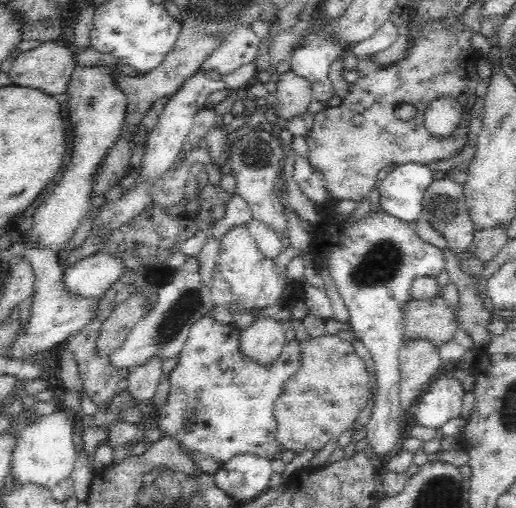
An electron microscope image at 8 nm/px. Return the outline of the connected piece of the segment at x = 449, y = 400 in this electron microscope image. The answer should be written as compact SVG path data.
M440 375L417 403L417 425L441 430L451 419L460 418L463 395L460 382Z

